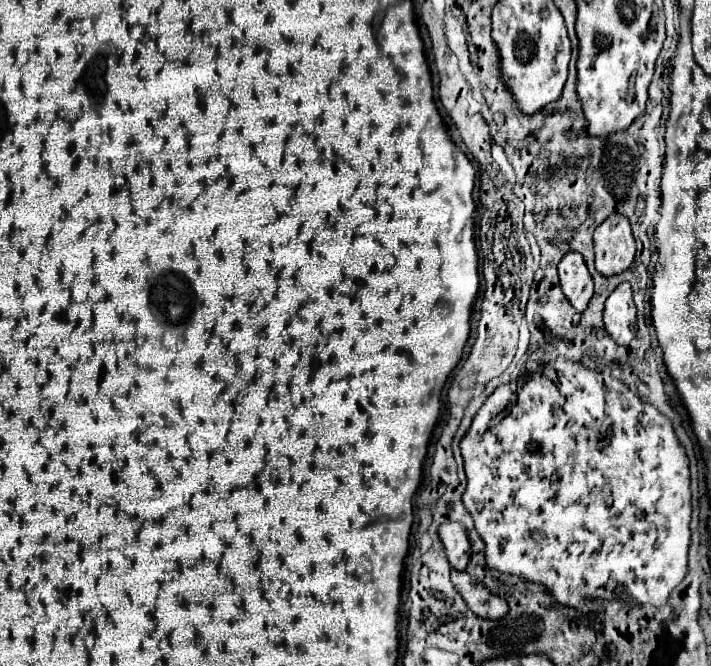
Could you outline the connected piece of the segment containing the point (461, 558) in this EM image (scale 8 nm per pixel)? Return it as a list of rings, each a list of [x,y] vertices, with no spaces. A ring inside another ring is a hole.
[[[447,522],[439,526],[441,542],[445,544],[447,558],[455,570],[465,570],[471,558],[471,542],[461,522]]]

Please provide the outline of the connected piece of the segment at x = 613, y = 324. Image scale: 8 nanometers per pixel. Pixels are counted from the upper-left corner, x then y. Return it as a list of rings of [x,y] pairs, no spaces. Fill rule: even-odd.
[[[621,282],[605,302],[605,330],[617,344],[629,344],[637,334],[637,308],[629,282]]]

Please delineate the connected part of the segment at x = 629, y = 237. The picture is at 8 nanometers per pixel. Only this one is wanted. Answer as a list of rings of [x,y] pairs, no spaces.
[[[611,214],[603,220],[593,234],[595,242],[595,266],[603,276],[615,276],[625,272],[635,258],[635,238],[631,224],[621,214]]]

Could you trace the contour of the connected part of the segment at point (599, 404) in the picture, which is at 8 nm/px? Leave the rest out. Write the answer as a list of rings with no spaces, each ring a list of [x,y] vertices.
[[[553,358],[545,362],[541,370],[533,374],[523,374],[517,380],[497,386],[495,392],[475,414],[469,432],[461,440],[461,452],[467,474],[467,490],[463,494],[463,504],[471,512],[477,532],[485,540],[485,556],[491,568],[545,584],[561,604],[577,604],[585,598],[635,598],[637,602],[649,602],[655,608],[662,608],[671,590],[687,576],[687,550],[691,542],[689,458],[675,438],[671,420],[659,410],[655,410],[655,406],[651,406],[649,402],[643,402],[611,374],[591,370],[581,362],[569,362],[567,358]]]

